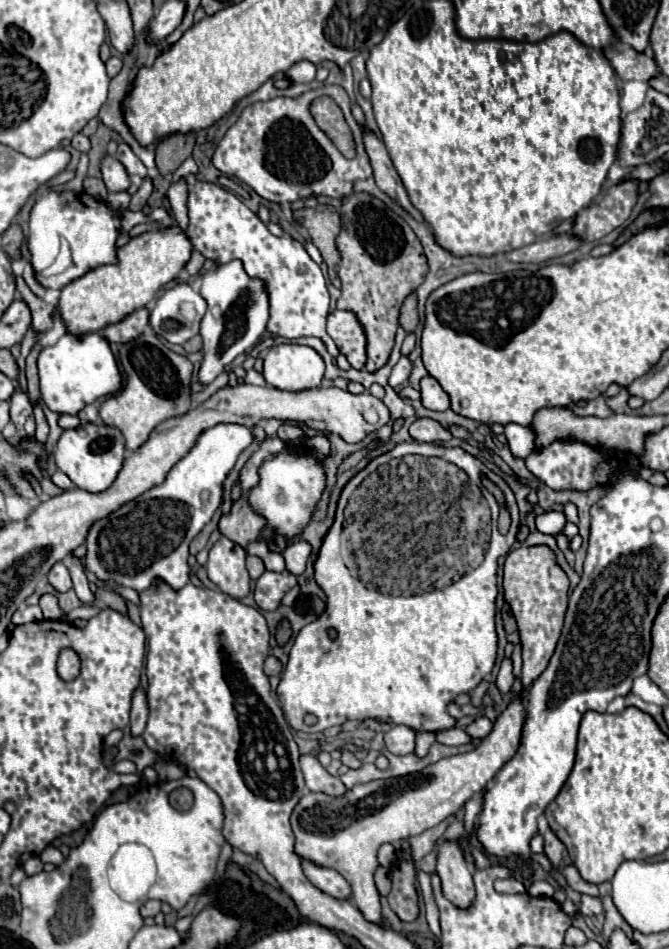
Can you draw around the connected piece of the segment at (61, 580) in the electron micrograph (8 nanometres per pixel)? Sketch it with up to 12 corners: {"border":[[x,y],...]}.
{"border":[[64,562],[48,572],[48,582],[58,592],[72,588]]}

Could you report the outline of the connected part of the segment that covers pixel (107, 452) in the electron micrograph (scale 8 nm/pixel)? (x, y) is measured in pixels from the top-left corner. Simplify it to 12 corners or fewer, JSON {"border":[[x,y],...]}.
{"border":[[106,424],[64,430],[54,460],[80,490],[104,492],[124,462]]}

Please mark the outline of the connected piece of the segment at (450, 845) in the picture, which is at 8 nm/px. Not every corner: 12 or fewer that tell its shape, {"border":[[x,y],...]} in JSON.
{"border":[[460,840],[438,846],[436,874],[444,896],[460,908],[474,900]]}

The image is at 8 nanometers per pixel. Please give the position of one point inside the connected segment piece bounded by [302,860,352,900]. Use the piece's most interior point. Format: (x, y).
(328, 880)

